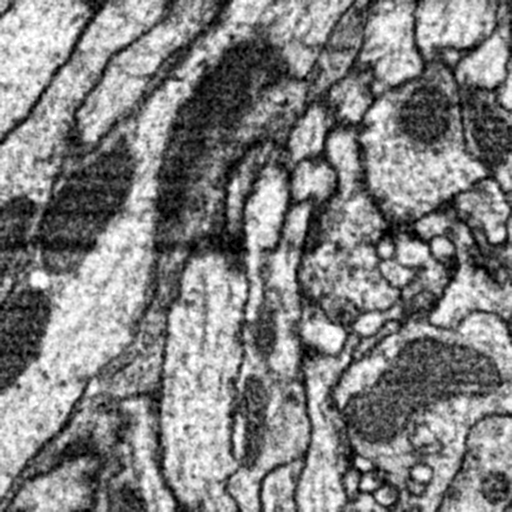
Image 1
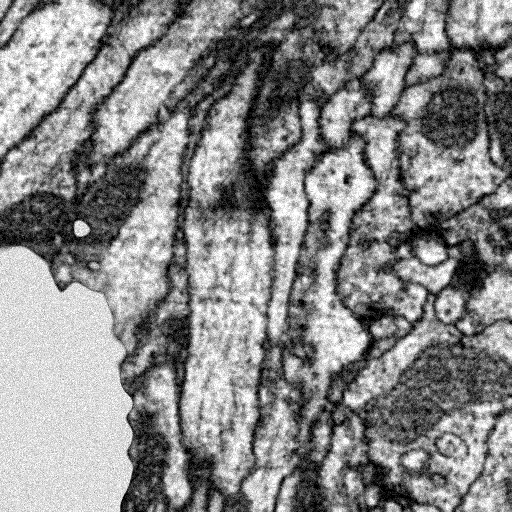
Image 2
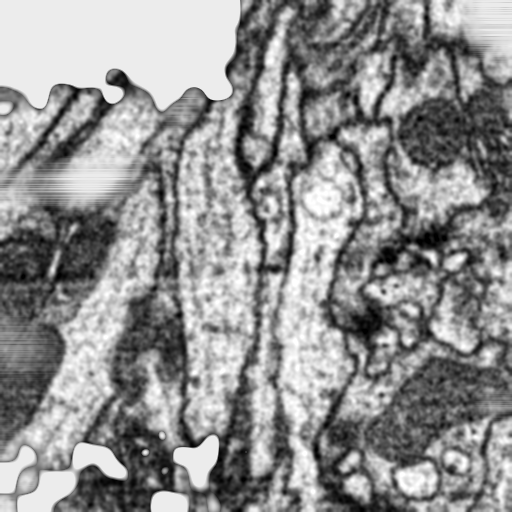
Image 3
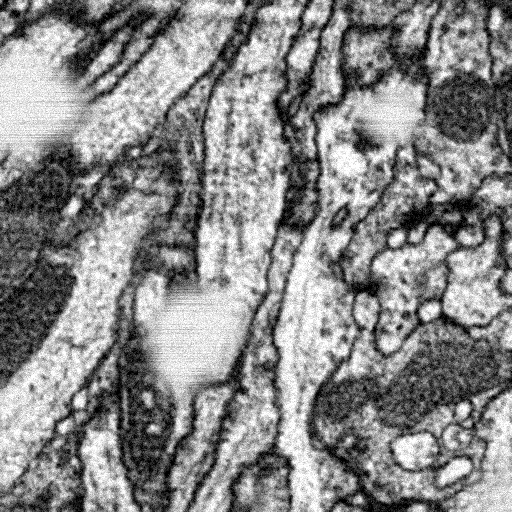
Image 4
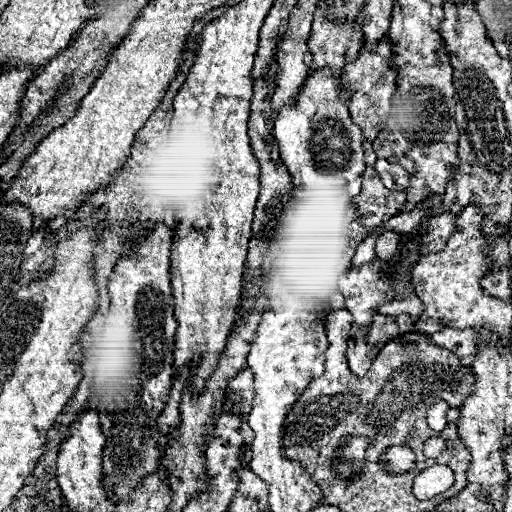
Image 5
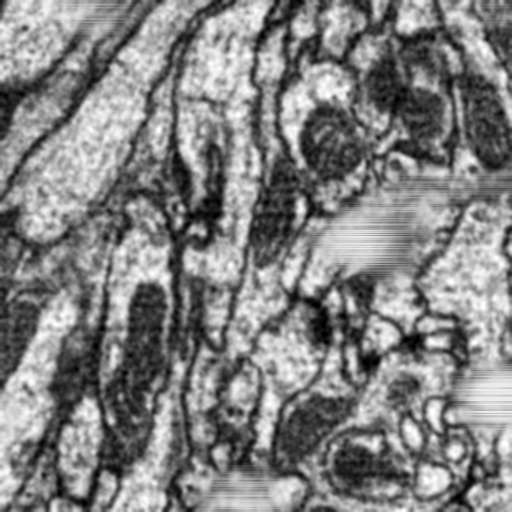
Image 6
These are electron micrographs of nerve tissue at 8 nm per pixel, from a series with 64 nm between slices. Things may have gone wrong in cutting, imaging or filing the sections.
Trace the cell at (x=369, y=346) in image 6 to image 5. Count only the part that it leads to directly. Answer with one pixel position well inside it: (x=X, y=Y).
(x=384, y=330)

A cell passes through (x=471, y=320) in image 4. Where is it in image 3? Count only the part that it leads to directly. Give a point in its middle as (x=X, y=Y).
(x=451, y=325)

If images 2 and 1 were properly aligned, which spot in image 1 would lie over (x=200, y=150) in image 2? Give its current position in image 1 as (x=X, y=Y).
(x=174, y=153)

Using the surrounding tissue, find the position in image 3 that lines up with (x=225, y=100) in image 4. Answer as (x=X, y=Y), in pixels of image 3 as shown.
(x=195, y=148)

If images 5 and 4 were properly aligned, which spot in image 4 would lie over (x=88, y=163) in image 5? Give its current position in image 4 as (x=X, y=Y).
(x=125, y=135)

